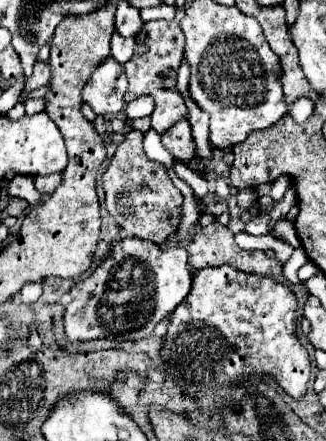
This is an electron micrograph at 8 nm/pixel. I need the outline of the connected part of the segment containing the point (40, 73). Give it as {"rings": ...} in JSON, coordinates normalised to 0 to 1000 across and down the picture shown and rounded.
{"rings":[[[110,143],[104,147],[104,166],[98,166],[98,175],[86,175],[80,179],[80,193],[74,193],[74,211],[98,211],[104,202],[117,202],[117,197],[129,197],[129,193],[141,193],[147,184],[153,184],[153,147],[147,143]]]}

